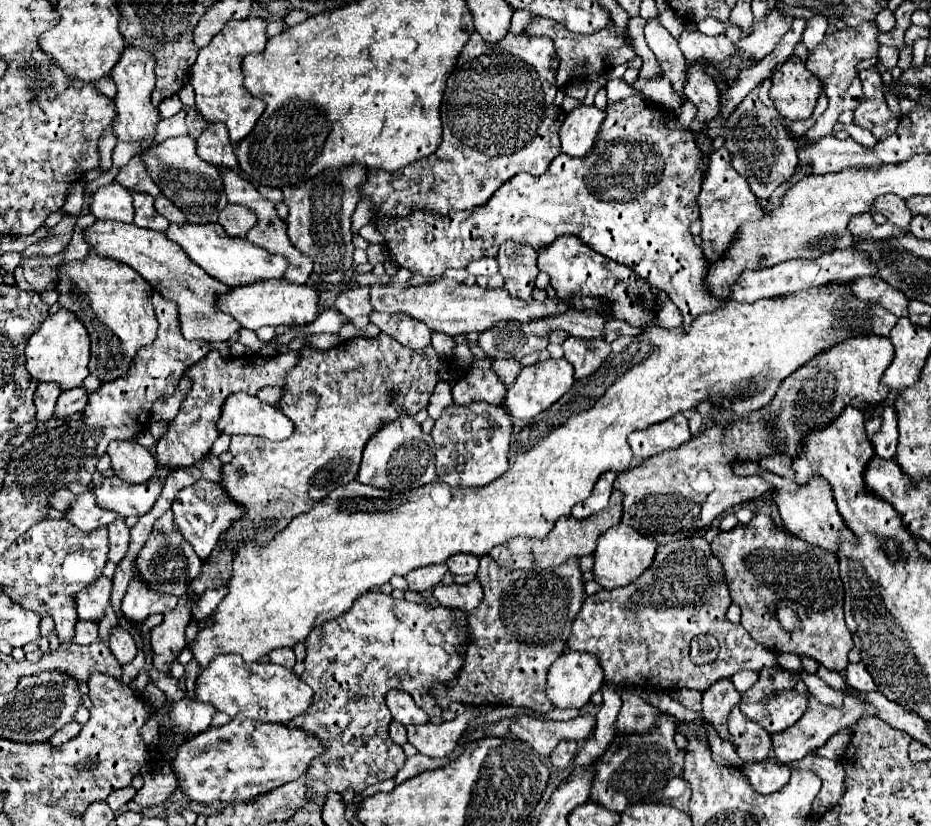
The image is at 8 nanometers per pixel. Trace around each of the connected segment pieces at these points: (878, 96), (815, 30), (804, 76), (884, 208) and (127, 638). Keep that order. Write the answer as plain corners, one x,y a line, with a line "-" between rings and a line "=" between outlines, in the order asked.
876,68
862,70
860,74
864,96
860,106
854,110
854,124
870,130
878,140
894,134
898,120
888,110
884,92
882,92
882,76
=
816,16
816,18
812,18
808,22
808,26
806,26
804,34
802,34
802,42
806,44
808,52
816,50
822,44
822,40
826,38
826,28
828,28
828,22
826,22
824,16
=
790,56
778,66
770,80
770,98
782,118
806,120
812,116
822,86
820,80
806,70
804,60
=
886,194
874,202
876,212
882,212
890,222
894,222
900,230
908,230
912,222
912,212
906,206
906,200
898,198
896,194
=
112,628
112,634
110,634
110,650
112,650
112,654
116,656
116,660
122,666
130,664
136,658
136,654
138,654
138,648
136,648
132,636
124,628

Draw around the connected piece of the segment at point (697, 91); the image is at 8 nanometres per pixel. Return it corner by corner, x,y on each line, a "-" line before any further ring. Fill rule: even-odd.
692,64
688,70
688,84
686,84
686,98
692,100
698,108
698,116
692,124
692,132
702,130
702,126
714,118
718,114
720,102
718,102
718,86
714,82
714,78
710,78
710,74
706,72
706,68
702,64

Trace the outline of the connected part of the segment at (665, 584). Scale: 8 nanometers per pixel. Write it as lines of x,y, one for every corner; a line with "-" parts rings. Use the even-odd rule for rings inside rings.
702,536
670,542
656,550
652,566
628,586
620,586
614,590
600,590
588,596
572,624
572,634
566,646
570,650
580,650
580,652
586,650
594,654
604,670
604,684
614,684
622,688
638,686
638,690
672,692
682,688
694,688
704,692
718,680
730,678
740,670
758,672
764,666
778,664
774,652
754,642
750,634
742,630
742,626
728,622
726,612
730,604
732,600
730,600
728,582
724,578
724,568
720,560
714,556
710,544
-
698,634
712,634
720,642
720,654
712,662
712,666
696,666
688,658
688,644

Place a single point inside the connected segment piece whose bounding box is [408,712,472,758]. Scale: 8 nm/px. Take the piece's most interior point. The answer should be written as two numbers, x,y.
435,740

